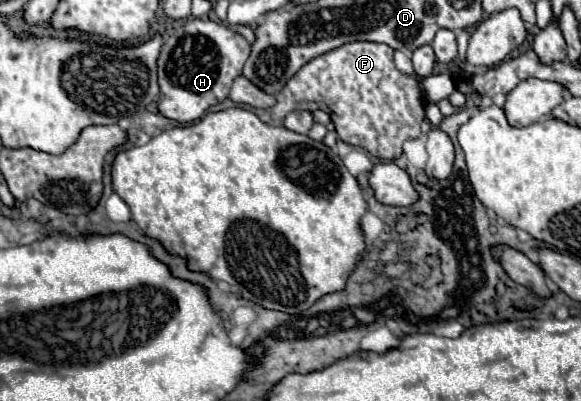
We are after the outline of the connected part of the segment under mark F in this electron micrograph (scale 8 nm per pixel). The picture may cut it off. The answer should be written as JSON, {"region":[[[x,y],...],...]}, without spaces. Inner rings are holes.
{"region":[[[350,42],[336,50],[330,50],[308,64],[304,64],[288,84],[276,94],[276,104],[270,114],[272,120],[284,120],[284,116],[292,110],[322,110],[331,113],[331,119],[338,138],[346,144],[360,146],[376,158],[396,160],[402,154],[402,142],[408,138],[416,138],[420,134],[420,124],[424,122],[424,102],[418,80],[396,70],[392,60],[394,50],[388,44],[378,42]]]}

